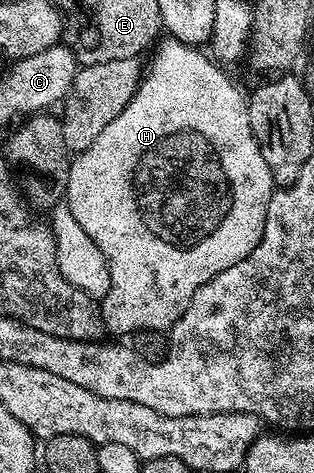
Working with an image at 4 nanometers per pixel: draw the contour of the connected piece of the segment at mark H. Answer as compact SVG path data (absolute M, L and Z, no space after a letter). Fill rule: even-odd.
M165 37L156 44L156 51L157 59L150 61L149 72L147 70L144 72L130 103L111 121L107 129L100 133L89 149L78 154L75 161L70 162L69 180L65 190L65 199L71 213L75 213L79 225L83 225L84 231L87 232L87 237L91 237L95 245L99 245L111 273L111 289L99 303L101 320L110 332L116 331L117 334L126 337L141 330L165 331L167 325L179 321L179 317L188 309L189 302L193 300L200 287L207 285L207 281L211 281L219 273L223 273L223 269L231 269L231 265L243 261L243 257L247 257L247 253L251 253L251 249L255 249L255 245L259 245L263 237L263 225L267 221L267 205L275 190L271 169L263 163L259 141L252 132L246 92L241 92L221 72L224 70L204 50L196 46Z

